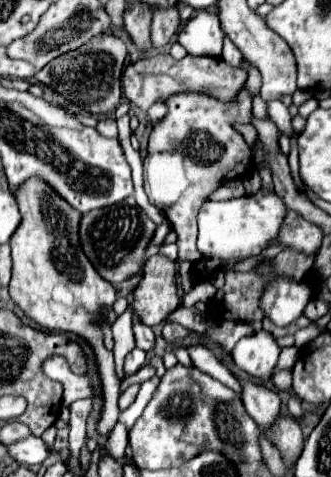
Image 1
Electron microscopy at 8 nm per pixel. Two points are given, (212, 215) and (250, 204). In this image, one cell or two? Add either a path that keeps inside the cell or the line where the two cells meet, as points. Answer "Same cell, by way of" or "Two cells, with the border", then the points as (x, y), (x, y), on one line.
Same cell, by way of (231, 209)

